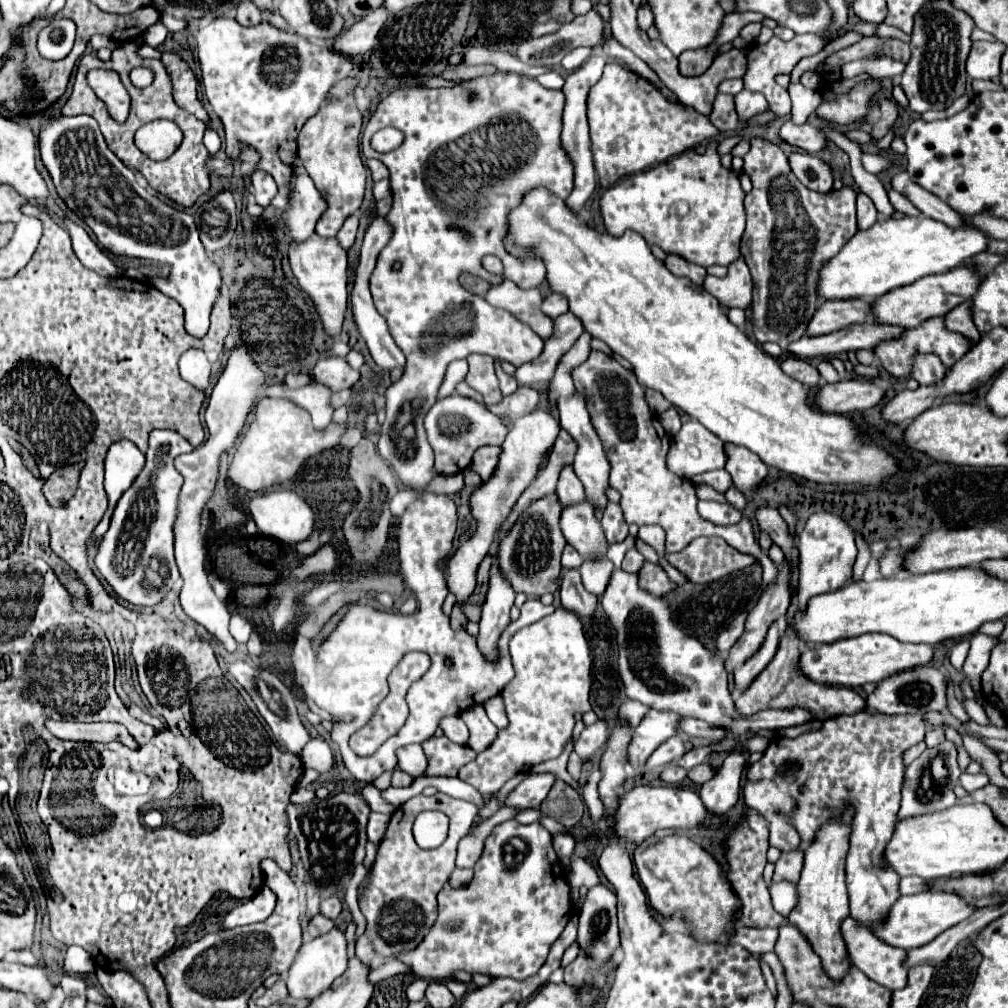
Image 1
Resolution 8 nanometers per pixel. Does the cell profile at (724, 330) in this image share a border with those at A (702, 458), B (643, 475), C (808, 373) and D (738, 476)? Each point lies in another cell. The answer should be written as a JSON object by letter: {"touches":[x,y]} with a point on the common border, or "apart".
{"A":{"touches":[707,428]},"B":{"touches":[638,381]},"C":{"touches":[791,377]},"D":{"touches":[749,451]}}

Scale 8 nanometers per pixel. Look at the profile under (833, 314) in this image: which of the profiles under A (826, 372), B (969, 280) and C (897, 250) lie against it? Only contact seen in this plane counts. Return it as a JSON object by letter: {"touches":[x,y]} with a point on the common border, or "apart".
{"A":"apart","B":{"touches":[870,310]},"C":{"touches":[846,299]}}

